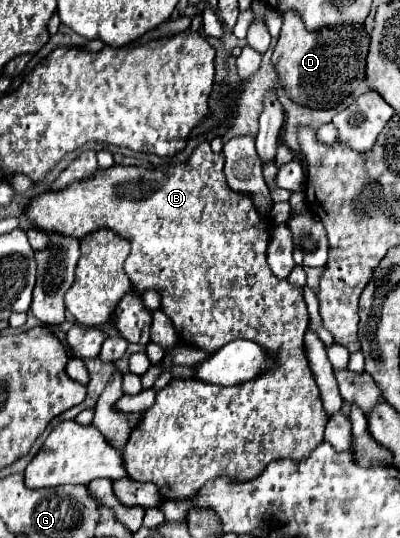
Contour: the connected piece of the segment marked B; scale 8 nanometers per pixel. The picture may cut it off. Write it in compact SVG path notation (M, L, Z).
M201 143L191 159L183 165L169 165L169 167L155 167L155 169L143 169L143 167L121 167L121 165L113 165L109 169L99 169L95 171L91 177L83 179L83 181L75 181L71 185L67 185L61 191L47 191L41 193L37 197L29 199L29 205L25 207L25 215L29 217L33 227L39 227L41 231L47 233L59 233L59 235L67 235L67 237L75 237L75 239L83 239L85 235L99 231L99 229L111 229L113 233L117 233L119 237L127 239L131 243L131 255L127 257L127 267L125 273L129 275L133 287L143 293L147 289L157 289L161 291L161 311L173 321L177 333L181 335L179 339L183 343L195 345L207 353L215 353L217 349L221 349L223 345L227 345L229 341L235 339L251 339L263 347L267 347L271 353L275 353L277 359L277 367L259 375L257 379L249 381L249 383L241 383L241 385L233 385L233 387L219 387L219 385L209 385L199 379L172 379L167 387L163 387L161 391L157 391L157 399L153 403L151 409L147 409L143 413L143 421L139 423L139 427L131 433L125 449L123 449L123 459L125 459L125 469L129 473L131 479L135 481L151 481L159 487L159 493L163 499L187 499L193 493L197 493L199 487L205 485L205 481L227 475L227 477L235 477L235 479L253 479L257 477L271 461L277 459L295 459L301 461L305 457L309 457L309 453L323 441L323 431L327 425L329 415L323 409L321 403L321 395L319 389L313 381L313 373L307 367L309 363L305 361L305 351L303 351L303 337L309 325L309 315L307 315L307 305L303 301L303 291L299 287L289 285L289 281L281 281L277 279L269 265L267 265L267 245L269 245L269 237L271 237L271 219L269 215L261 215L257 213L251 197L235 193L233 189L229 189L227 181L225 181L225 173L223 173L223 163L225 157L221 153L213 153L209 143Z

